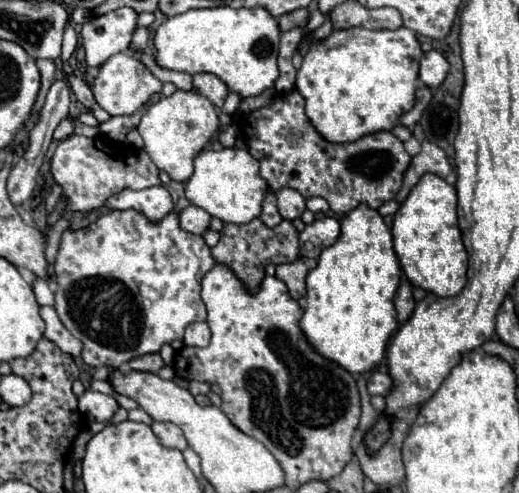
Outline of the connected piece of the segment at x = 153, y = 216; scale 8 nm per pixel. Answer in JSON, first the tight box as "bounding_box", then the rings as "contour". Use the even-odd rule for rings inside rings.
{"bounding_box":[107,185,175,223],"contour":[[[159,185],[159,187],[149,187],[143,191],[131,191],[125,189],[107,201],[109,209],[135,209],[141,211],[149,221],[159,223],[167,213],[175,209],[169,191]]]}

